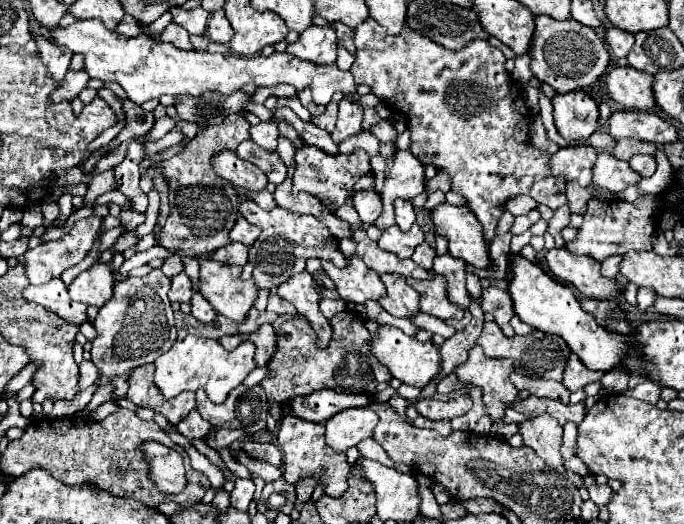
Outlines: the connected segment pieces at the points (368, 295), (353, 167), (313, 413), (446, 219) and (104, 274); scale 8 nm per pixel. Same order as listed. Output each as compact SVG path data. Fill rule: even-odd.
M355 255L347 259L347 267L337 267L331 261L321 261L321 265L325 273L335 281L337 293L343 301L365 303L369 299L379 299L385 295L385 287L379 275Z
M303 145L297 149L297 165L293 175L293 191L299 192L307 189L313 197L317 197L321 203L333 203L335 209L343 207L347 203L347 197L353 193L353 185L371 171L369 167L369 155L361 149L353 151L351 155L329 155L313 145Z
M323 389L323 391L313 391L307 397L295 397L285 407L287 407L287 413L291 413L291 415L321 423L321 421L331 419L333 415L337 415L343 409L365 407L365 405L369 405L367 395L355 395L355 393L345 395L345 393L335 393L335 391Z
M441 203L431 211L431 221L435 231L449 241L449 253L453 257L471 263L477 269L491 267L489 249L481 235L479 221L467 207L455 207Z
M95 263L73 279L69 285L69 295L73 301L103 307L103 303L111 299L113 287L115 279L109 263Z

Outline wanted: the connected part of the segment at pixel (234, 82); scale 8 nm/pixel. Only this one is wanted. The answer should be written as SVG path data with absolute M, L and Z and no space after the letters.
M83 19L77 21L75 25L69 25L67 29L57 27L53 31L55 43L69 47L73 53L85 55L85 71L89 77L119 83L127 91L129 99L137 105L149 99L159 99L165 93L203 95L207 91L221 91L225 95L231 95L233 91L239 91L247 83L253 83L255 87L275 87L279 83L289 83L299 91L309 87L313 93L313 101L317 105L327 105L337 91L351 95L357 89L353 75L349 71L341 71L335 63L315 65L301 61L289 53L273 53L269 57L263 55L243 57L235 53L221 55L207 51L183 51L177 49L173 43L153 41L145 33L131 39L121 37L115 31L103 27L99 19Z

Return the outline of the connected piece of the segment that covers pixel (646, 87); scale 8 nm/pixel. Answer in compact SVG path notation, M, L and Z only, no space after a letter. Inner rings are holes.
M613 67L605 77L609 97L627 109L647 111L655 105L653 97L653 77L645 71L637 71L633 67Z

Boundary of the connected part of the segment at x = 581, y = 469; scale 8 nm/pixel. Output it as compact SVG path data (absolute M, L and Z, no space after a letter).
M571 457L571 459L567 459L567 461L565 461L565 469L567 469L567 471L573 471L573 473L577 473L577 475L581 475L581 477L589 475L589 469L587 469L587 465L585 465L581 459L577 459L577 457Z

